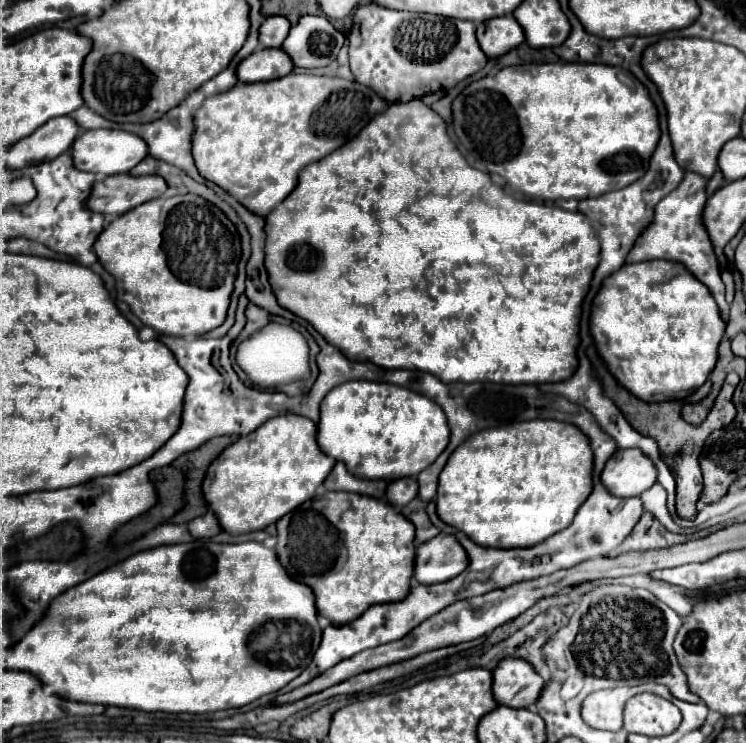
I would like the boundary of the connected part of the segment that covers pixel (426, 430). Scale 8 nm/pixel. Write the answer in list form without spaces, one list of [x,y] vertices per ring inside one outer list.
[[[348,381],[334,387],[320,405],[320,421],[316,433],[318,447],[328,457],[342,461],[352,475],[384,481],[414,477],[426,467],[430,467],[434,459],[446,449],[448,437],[450,427],[446,415],[434,401],[400,385],[374,383],[374,381]]]

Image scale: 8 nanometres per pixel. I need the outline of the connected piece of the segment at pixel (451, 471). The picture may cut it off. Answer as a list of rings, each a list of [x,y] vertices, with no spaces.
[[[534,419],[470,435],[440,473],[436,513],[478,545],[532,547],[568,527],[590,491],[590,441],[574,425]]]

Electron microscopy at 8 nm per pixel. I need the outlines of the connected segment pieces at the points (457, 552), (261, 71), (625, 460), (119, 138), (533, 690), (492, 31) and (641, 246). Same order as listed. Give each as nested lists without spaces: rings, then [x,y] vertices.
[[[436,535],[416,551],[414,579],[422,585],[442,583],[468,567],[468,555],[454,535]]]
[[[256,49],[238,63],[240,83],[260,83],[286,77],[294,69],[290,57],[282,49]]]
[[[618,449],[608,459],[600,481],[614,497],[634,497],[656,483],[656,467],[640,449]]]
[[[92,129],[82,131],[80,137],[72,143],[72,161],[78,171],[88,171],[94,175],[118,175],[128,173],[134,165],[138,165],[148,155],[146,143],[134,133],[126,133],[120,129]]]
[[[504,659],[494,669],[492,691],[498,705],[532,707],[538,701],[542,687],[544,679],[524,659]]]
[[[494,17],[494,21],[484,21],[476,25],[476,37],[482,51],[488,57],[500,57],[510,49],[524,43],[524,33],[514,17]]]
[[[688,171],[684,181],[680,183],[680,187],[674,193],[670,193],[668,197],[664,197],[654,207],[654,217],[652,217],[650,225],[638,235],[634,247],[626,255],[626,263],[652,261],[652,259],[666,259],[668,261],[670,259],[670,261],[678,261],[678,263],[686,265],[686,269],[690,269],[690,273],[710,289],[712,297],[716,299],[716,303],[720,307],[722,319],[728,323],[730,321],[730,305],[724,299],[724,283],[720,279],[718,261],[716,261],[712,243],[708,239],[708,233],[702,225],[704,205],[706,205],[704,177]]]

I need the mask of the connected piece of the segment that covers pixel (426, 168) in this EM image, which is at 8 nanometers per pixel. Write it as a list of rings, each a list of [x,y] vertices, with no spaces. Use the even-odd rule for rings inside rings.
[[[422,101],[394,103],[386,113],[378,113],[354,141],[348,141],[342,149],[336,149],[322,161],[302,169],[294,193],[266,215],[264,265],[278,303],[312,323],[312,327],[326,341],[338,345],[350,361],[370,361],[382,369],[418,369],[432,373],[446,383],[556,383],[568,379],[578,367],[576,345],[580,305],[598,265],[598,239],[594,237],[594,229],[590,229],[590,221],[586,221],[580,211],[564,211],[555,202],[514,191],[502,175],[488,173],[476,161],[470,161],[466,149],[454,145],[446,135],[446,123],[440,115]]]

